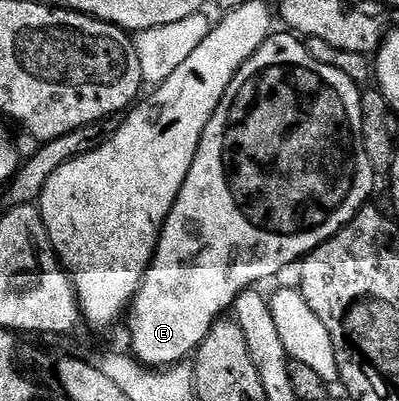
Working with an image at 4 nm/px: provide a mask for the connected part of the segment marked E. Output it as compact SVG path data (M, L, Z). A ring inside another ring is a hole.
M289 31L274 32L263 43L263 47L259 47L257 54L245 62L245 66L235 75L231 87L227 87L219 107L214 111L213 117L203 131L197 154L191 163L191 171L179 191L173 209L167 215L165 225L161 228L161 237L157 240L157 252L153 255L153 262L145 274L141 290L131 302L131 317L133 313L131 353L142 365L172 367L192 358L214 323L232 310L241 292L260 286L262 284L260 281L283 272L288 265L296 266L307 254L314 253L323 242L336 235L362 207L370 204L372 197L369 196L373 193L375 174L371 167L371 159L367 159L367 151L363 151L361 95L362 90L354 81L347 79L343 71L335 71L335 67L327 67L319 63L319 59L311 59L304 40Z

